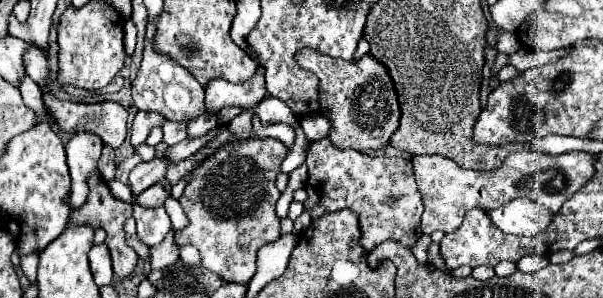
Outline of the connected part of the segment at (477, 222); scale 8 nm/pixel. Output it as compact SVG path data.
M470 209L462 221L462 225L444 235L440 241L440 253L446 259L446 267L448 269L456 269L462 265L470 265L470 267L478 267L478 265L488 265L488 267L496 267L500 261L508 259L508 261L518 261L520 257L535 252L535 244L531 237L514 237L514 235L506 235L502 231L498 231L492 223L486 211L482 209Z

